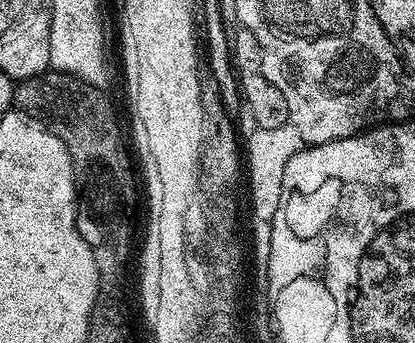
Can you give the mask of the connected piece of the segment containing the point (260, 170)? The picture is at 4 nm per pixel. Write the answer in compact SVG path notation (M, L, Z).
M290 123L277 128L256 128L253 133L248 140L248 156L246 152L246 176L252 179L252 232L256 235L257 250L260 254L267 254L274 210L278 210L278 202L282 198L282 174L286 170L286 162L305 147L305 142Z

